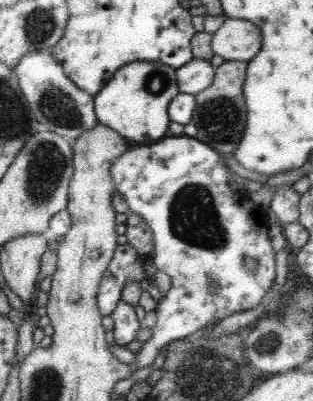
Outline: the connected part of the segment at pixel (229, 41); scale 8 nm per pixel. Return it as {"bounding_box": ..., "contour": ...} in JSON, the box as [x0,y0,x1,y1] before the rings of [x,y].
{"bounding_box":[211,18,261,62],"contour":[[[226,18],[211,39],[211,50],[225,61],[249,62],[261,47],[260,28],[242,19]]]}

